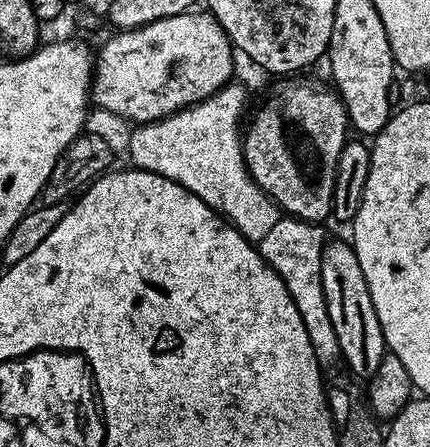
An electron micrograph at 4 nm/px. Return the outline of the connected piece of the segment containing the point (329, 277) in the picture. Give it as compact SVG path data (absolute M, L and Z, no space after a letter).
M329 239L321 254L322 290L325 292L326 310L334 333L337 334L341 347L343 363L356 376L370 378L382 366L382 358L386 354L386 345L382 326L378 322L378 314L374 310L374 302L370 298L370 290L366 286L366 274L362 274L362 266L358 266L358 254L351 243Z

